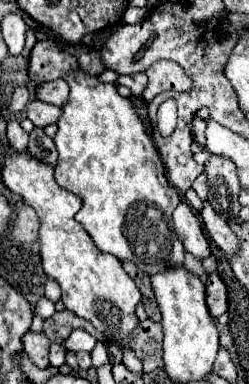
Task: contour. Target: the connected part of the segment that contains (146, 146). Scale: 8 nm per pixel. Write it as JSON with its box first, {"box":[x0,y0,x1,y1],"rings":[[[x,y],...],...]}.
{"box":[53,71,185,275],"rings":[[[83,71],[71,73],[65,79],[69,79],[71,85],[71,99],[69,105],[63,107],[63,115],[57,121],[59,131],[53,139],[59,151],[55,181],[63,189],[81,197],[83,207],[79,209],[75,219],[85,231],[89,231],[89,237],[101,253],[115,255],[119,257],[119,261],[133,261],[149,275],[181,267],[185,261],[185,247],[179,241],[171,219],[181,199],[177,189],[169,183],[163,161],[141,119],[137,117],[131,101],[127,97],[121,97],[113,83],[101,83],[97,77],[91,77]]]}

